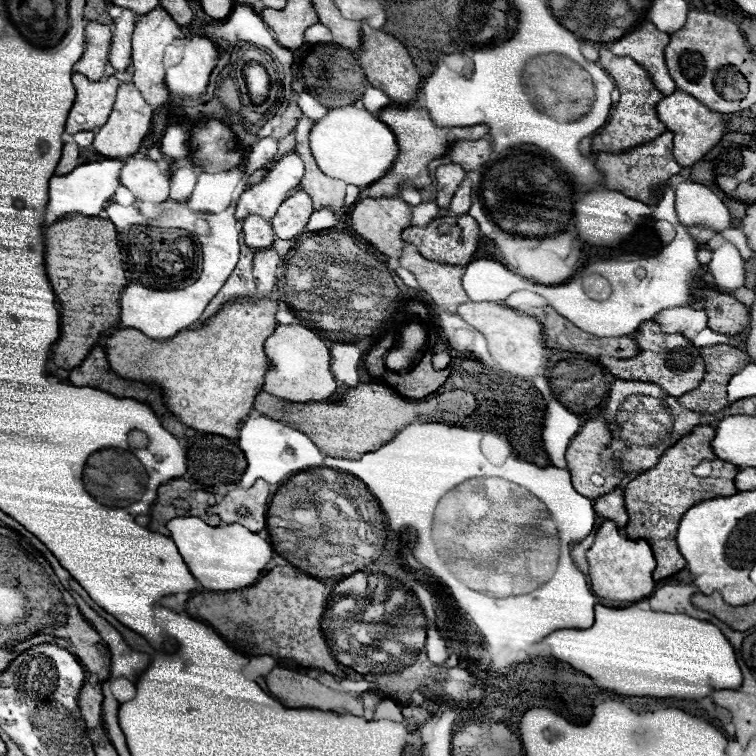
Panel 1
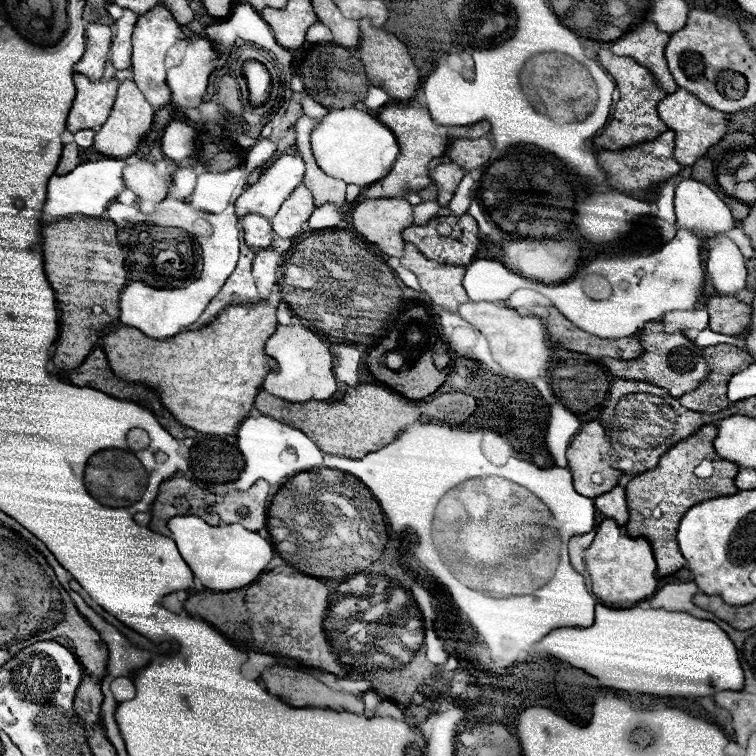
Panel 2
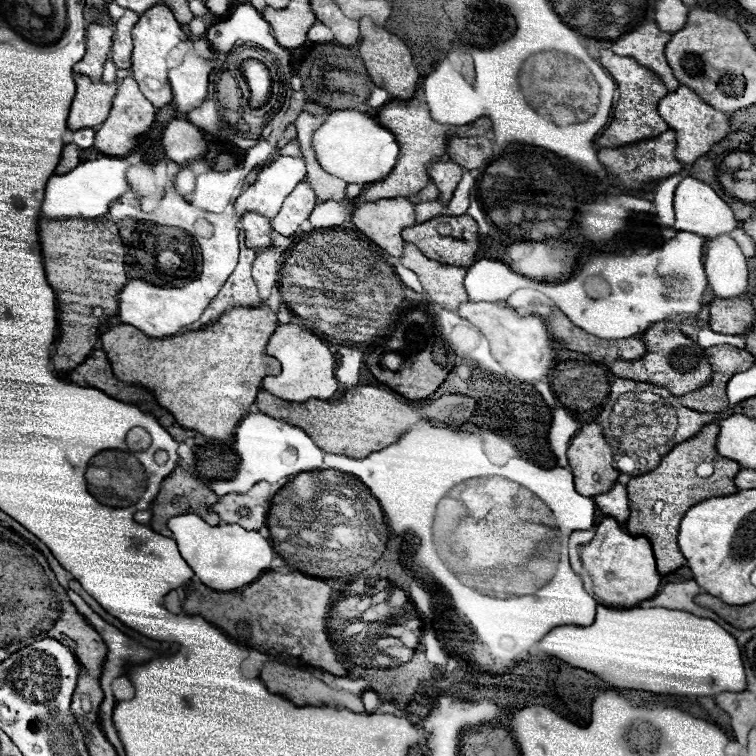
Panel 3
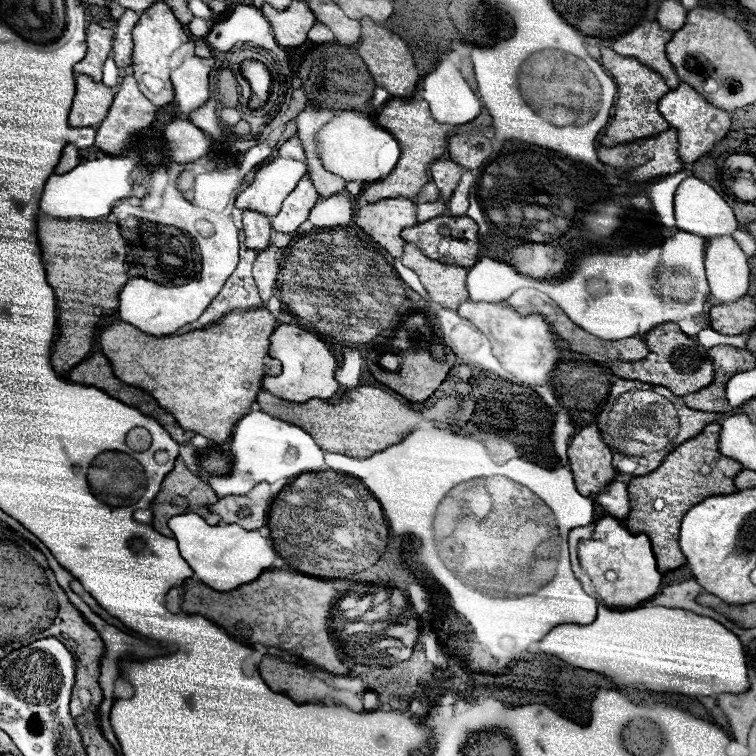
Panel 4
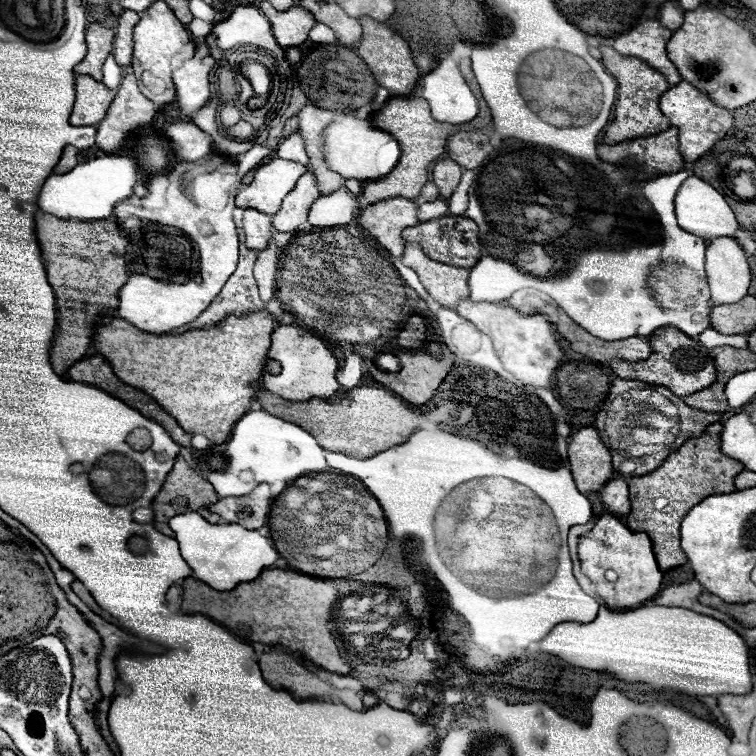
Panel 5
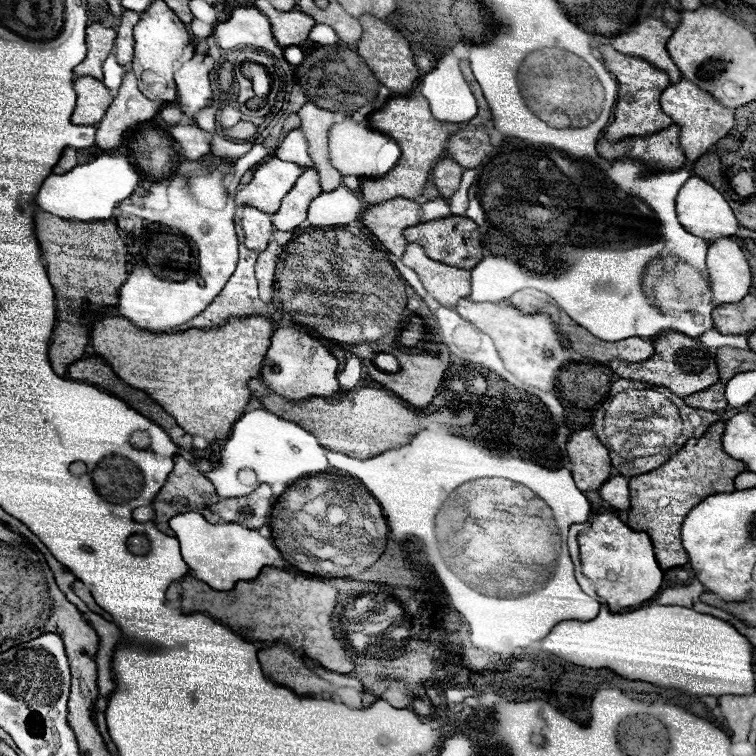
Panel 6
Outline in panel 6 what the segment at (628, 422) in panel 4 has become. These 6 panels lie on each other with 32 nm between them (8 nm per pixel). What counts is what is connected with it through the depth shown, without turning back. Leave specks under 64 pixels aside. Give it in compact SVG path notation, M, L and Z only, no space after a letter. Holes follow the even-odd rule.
M624 378L616 380L612 384L610 394L604 400L602 408L594 413L591 429L594 430L594 434L598 436L602 444L614 450L624 460L634 462L634 460L640 458L636 462L636 474L644 474L644 472L650 472L650 470L662 466L672 456L672 452L676 452L678 448L682 448L682 442L686 442L690 438L700 438L713 423L727 420L727 411L708 412L690 408L690 406L686 406L686 402L682 398L678 398L676 394L672 394L668 388L664 388L662 394L656 392L656 390L626 390L626 388L638 388L638 382L624 380ZM608 404L610 404L610 408L608 408ZM681 436L682 440L678 440ZM666 450L670 450L670 452L666 452ZM644 456L648 456L648 458L644 458Z

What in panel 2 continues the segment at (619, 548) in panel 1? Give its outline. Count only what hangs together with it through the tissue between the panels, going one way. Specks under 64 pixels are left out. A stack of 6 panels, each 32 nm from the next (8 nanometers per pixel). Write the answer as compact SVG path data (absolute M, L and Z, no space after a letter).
M606 518L598 530L596 538L592 544L584 550L584 562L586 570L592 576L592 590L594 594L612 604L624 604L624 606L634 606L640 600L650 598L656 588L658 588L658 578L656 578L656 562L652 556L652 548L646 538L630 538L626 536L620 526Z

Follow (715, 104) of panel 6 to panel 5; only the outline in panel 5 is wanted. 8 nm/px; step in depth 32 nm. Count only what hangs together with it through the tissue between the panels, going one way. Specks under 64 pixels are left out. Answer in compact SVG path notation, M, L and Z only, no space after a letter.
M686 80L668 88L668 92L660 98L660 110L670 118L672 126L678 128L680 152L686 162L694 162L696 158L706 154L718 140L722 140L728 134L728 130L734 124L730 110L716 106L704 92L700 92Z

